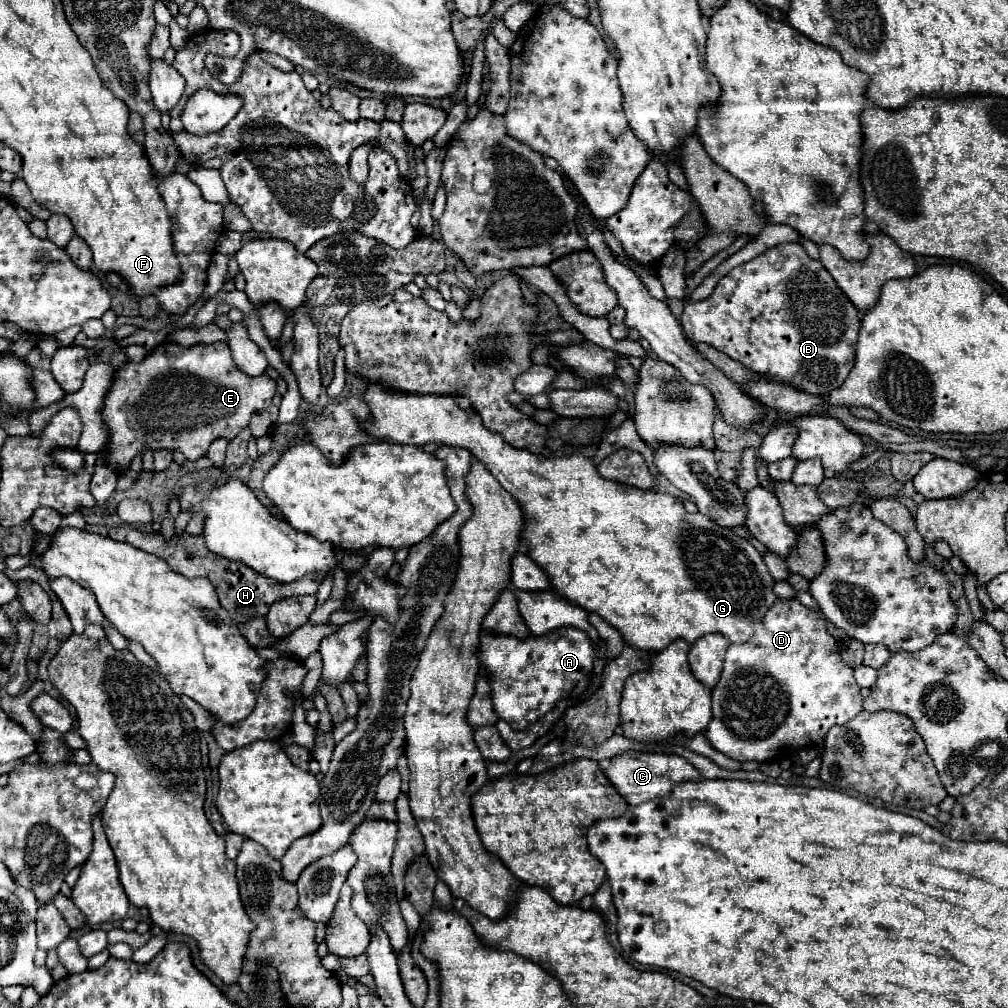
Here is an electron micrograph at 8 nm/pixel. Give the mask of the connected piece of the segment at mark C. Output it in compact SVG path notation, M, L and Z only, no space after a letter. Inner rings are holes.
M636 750L622 752L610 758L610 766L604 770L604 774L630 806L654 800L658 796L668 796L672 784L676 782L700 780L700 772L690 762L686 762L682 756L658 754L658 752L636 752Z

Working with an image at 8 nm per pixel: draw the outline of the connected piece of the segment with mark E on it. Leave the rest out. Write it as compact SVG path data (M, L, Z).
M164 342L140 364L128 362L114 374L112 388L104 402L104 420L110 428L110 442L106 448L108 456L104 456L104 460L114 472L124 470L132 458L144 450L180 450L188 460L198 460L208 452L212 440L220 436L232 440L242 428L246 428L252 412L266 410L272 404L274 394L276 382L268 374L252 378L240 372L224 342L212 342L208 346L196 344L190 348L176 342Z

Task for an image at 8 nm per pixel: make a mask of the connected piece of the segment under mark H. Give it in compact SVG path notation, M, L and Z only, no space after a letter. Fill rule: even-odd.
M126 524L122 526L114 526L108 536L112 540L124 540L140 550L146 550L146 552L152 552L156 556L160 556L162 560L166 560L170 564L170 568L174 572L180 572L188 578L196 578L196 576L204 576L208 578L216 592L218 592L218 598L220 598L220 604L230 612L234 614L232 620L236 622L236 626L240 628L242 636L248 640L250 646L254 648L264 648L264 646L270 646L270 642L274 642L274 636L270 636L268 628L266 628L266 612L270 608L272 602L280 600L280 598L290 598L290 596L300 596L300 594L316 594L318 586L322 584L324 576L322 574L310 574L306 578L300 578L292 584L278 584L274 580L266 580L264 576L258 576L254 570L246 568L244 564L238 564L238 562L230 562L214 552L210 552L204 544L204 538L202 536L190 536L187 532L183 532L180 537L174 535L170 542L164 542L162 536L158 534L152 534L152 536L146 536L142 534L140 530L136 528L130 528Z

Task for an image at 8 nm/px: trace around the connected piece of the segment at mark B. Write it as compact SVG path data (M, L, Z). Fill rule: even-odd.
M790 242L768 248L754 260L734 268L706 300L690 302L682 312L682 328L692 342L706 342L752 372L774 376L810 396L826 396L844 382L854 364L860 318L856 306L840 292L828 270L818 260L808 258L798 242Z

